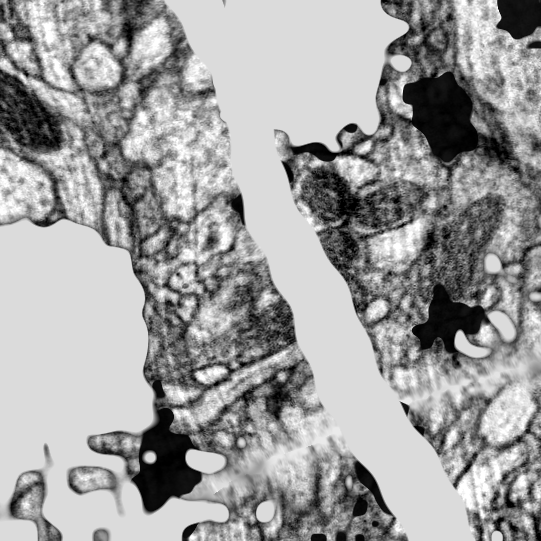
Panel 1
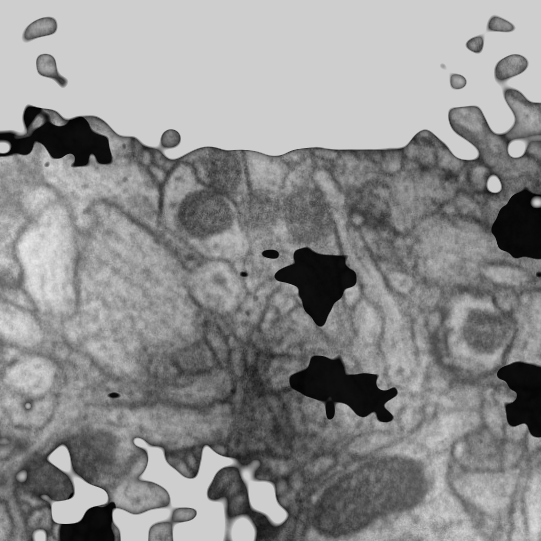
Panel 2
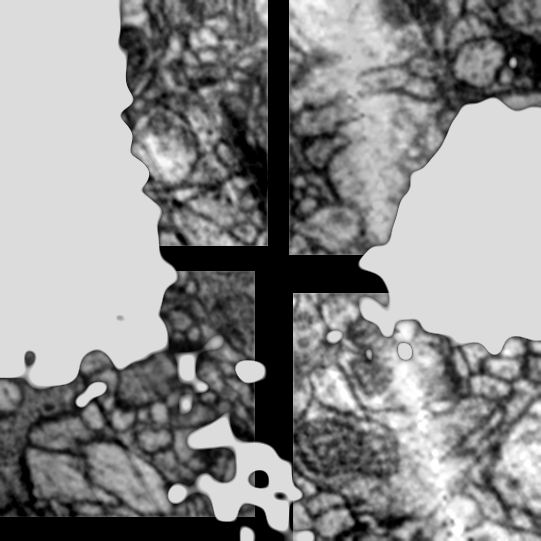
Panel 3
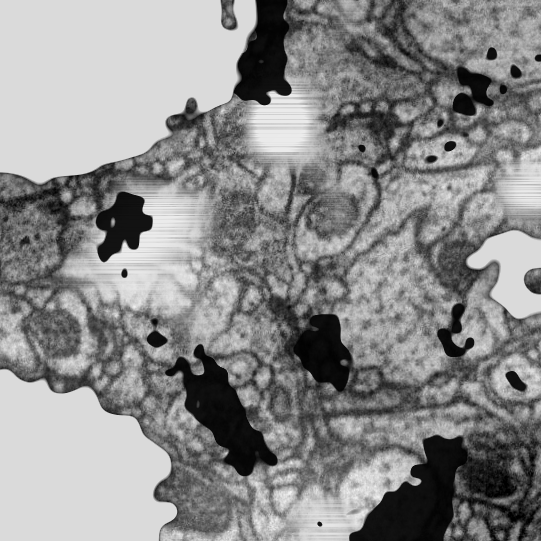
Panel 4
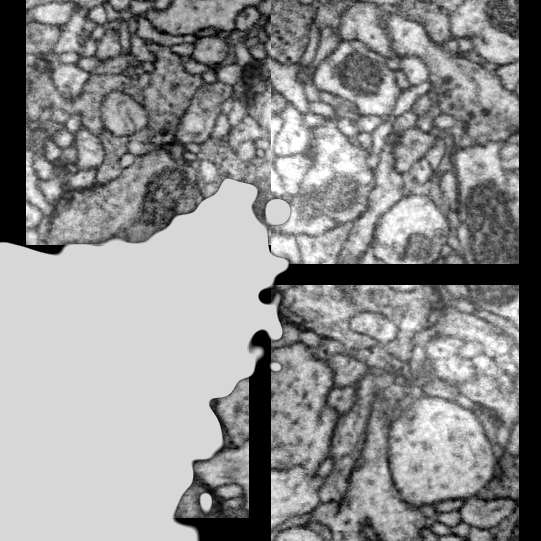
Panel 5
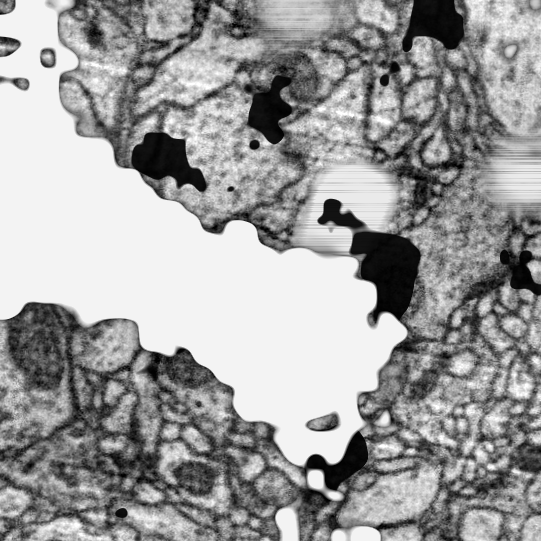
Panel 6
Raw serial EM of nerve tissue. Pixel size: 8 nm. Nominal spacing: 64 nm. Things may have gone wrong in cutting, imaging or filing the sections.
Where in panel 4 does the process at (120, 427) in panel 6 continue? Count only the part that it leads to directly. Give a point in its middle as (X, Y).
(129, 387)

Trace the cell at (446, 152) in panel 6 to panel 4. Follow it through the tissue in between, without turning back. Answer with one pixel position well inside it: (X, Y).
(405, 113)

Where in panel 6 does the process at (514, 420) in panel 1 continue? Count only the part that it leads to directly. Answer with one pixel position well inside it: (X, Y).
(395, 498)

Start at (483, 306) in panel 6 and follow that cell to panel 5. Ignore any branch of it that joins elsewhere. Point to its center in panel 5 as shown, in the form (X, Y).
(80, 180)

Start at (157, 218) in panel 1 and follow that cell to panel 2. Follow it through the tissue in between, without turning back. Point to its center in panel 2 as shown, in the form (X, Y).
(198, 359)

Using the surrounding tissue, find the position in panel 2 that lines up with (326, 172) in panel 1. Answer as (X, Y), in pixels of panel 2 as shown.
(179, 211)

